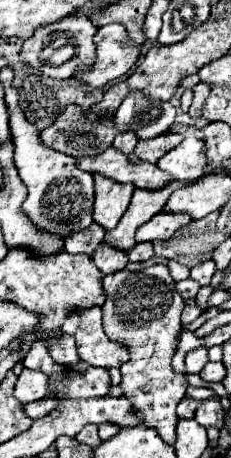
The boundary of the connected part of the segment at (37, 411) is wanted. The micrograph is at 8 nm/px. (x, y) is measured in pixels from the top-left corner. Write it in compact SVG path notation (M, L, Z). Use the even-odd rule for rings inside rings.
M47 396L47 400L37 400L37 402L23 404L23 410L25 410L25 414L29 414L29 418L35 420L35 418L41 418L41 416L53 412L55 406L57 406L57 400L51 400L51 398Z

